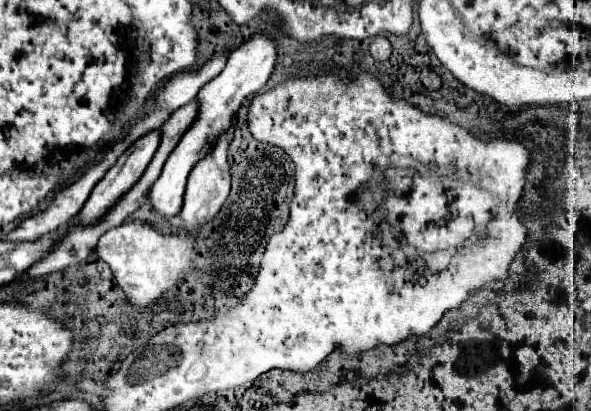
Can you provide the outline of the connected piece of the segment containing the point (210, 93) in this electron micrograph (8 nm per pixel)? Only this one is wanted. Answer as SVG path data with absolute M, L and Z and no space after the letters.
M255 34L251 40L247 40L243 46L239 46L235 52L231 52L221 74L199 90L197 118L193 120L193 124L187 128L187 132L183 134L183 138L179 140L179 144L167 158L159 180L151 186L149 200L151 200L155 212L159 212L167 218L179 214L179 210L183 206L183 192L185 192L189 172L193 170L193 166L199 160L203 160L205 156L211 154L211 150L217 144L217 138L221 134L229 132L229 128L231 128L233 120L237 118L239 108L245 104L245 100L265 88L269 74L273 70L273 64L275 64L275 58L277 58L275 44L265 34Z

